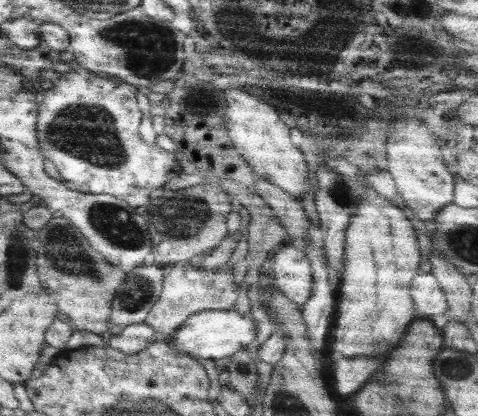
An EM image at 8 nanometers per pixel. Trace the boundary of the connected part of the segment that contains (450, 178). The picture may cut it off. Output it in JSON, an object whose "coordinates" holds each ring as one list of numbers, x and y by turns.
{"coordinates":[[419,120,395,122,395,128,391,130,391,136,389,136,389,144,386,142,388,154,386,170,392,174,398,194,413,214,429,225,443,207,455,201,453,198,455,177,447,169,442,152,439,150,438,139,431,136,421,126]]}

